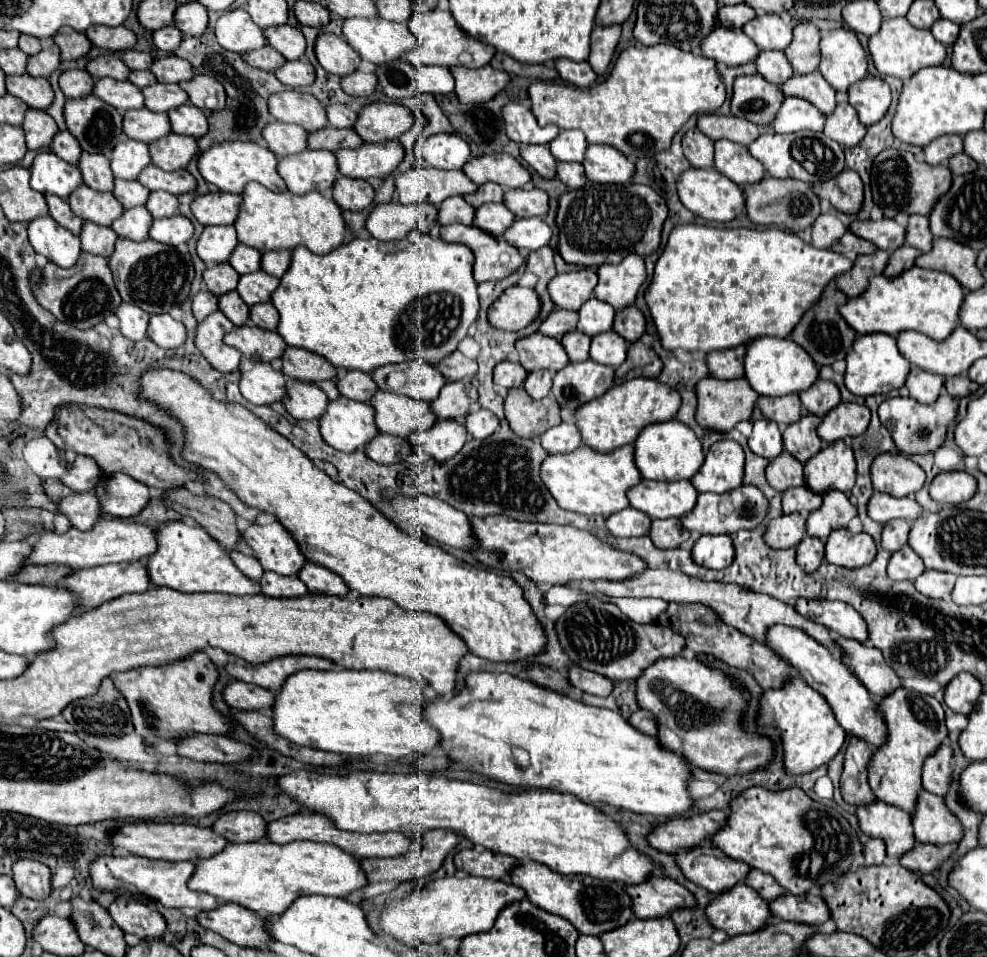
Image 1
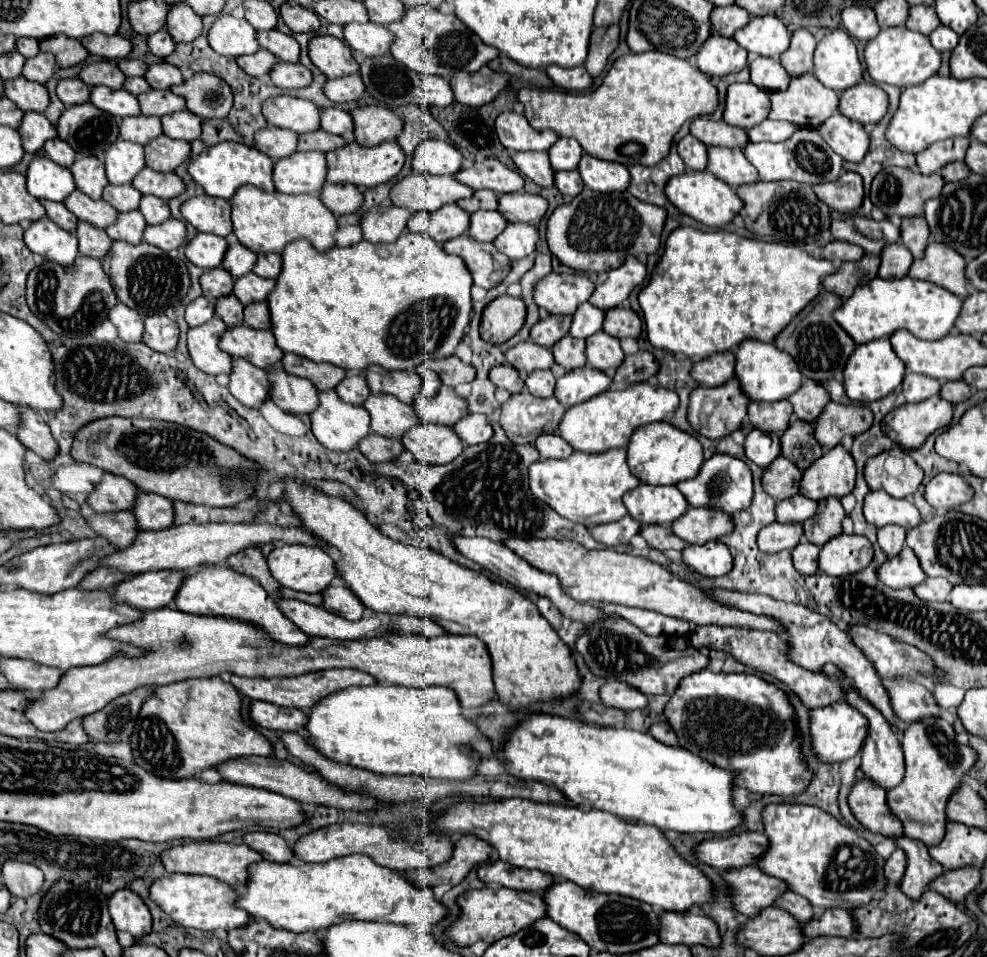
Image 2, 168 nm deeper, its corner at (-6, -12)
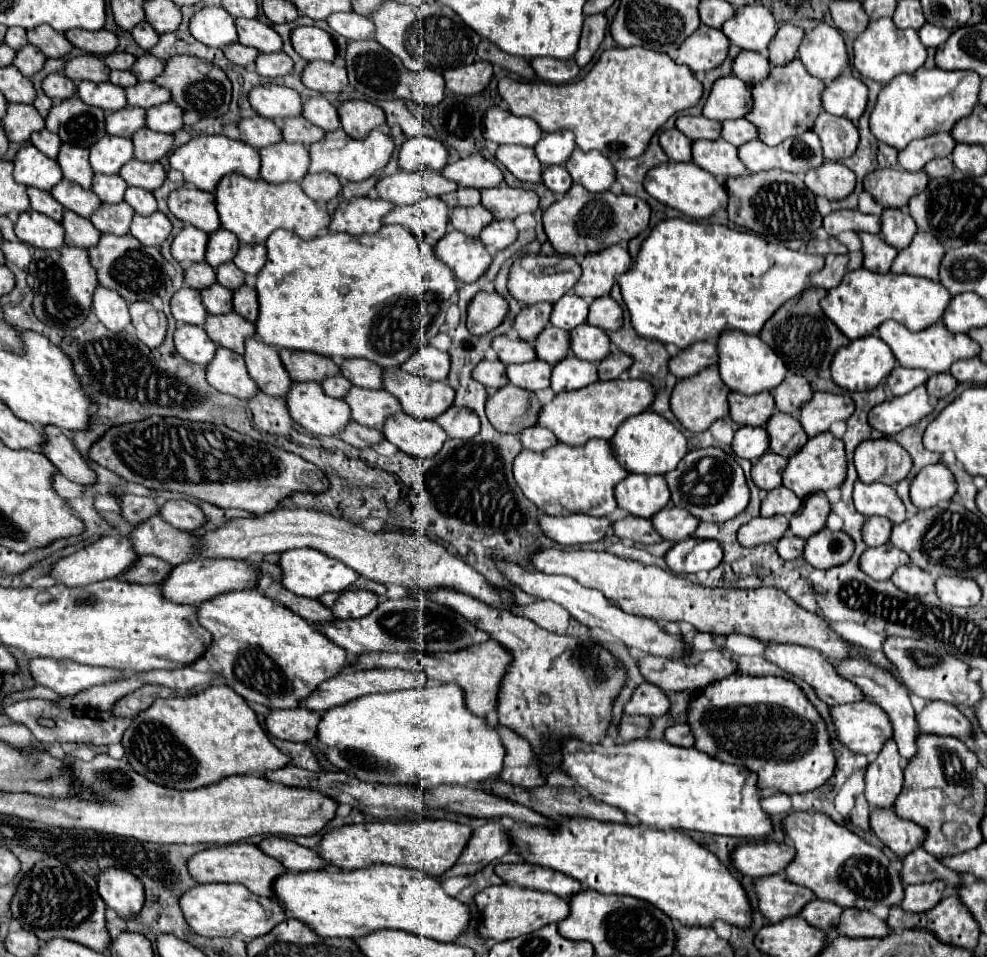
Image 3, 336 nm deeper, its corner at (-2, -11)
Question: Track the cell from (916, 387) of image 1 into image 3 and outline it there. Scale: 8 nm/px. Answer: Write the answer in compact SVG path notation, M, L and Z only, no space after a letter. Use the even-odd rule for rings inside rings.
M895 367L887 379L887 385L891 387L891 393L895 397L905 395L909 391L913 391L919 385L925 385L929 379L927 371L921 369L907 369L907 367Z

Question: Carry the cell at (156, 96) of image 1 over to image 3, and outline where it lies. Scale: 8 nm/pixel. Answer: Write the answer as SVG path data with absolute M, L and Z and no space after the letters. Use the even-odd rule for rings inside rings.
M137 83L127 91L127 103L131 107L143 107L143 109L151 109L159 103L169 103L171 101L171 91L157 87L155 83Z

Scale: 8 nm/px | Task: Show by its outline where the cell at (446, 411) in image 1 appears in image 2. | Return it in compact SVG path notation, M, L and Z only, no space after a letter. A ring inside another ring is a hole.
M445 384L437 390L437 396L417 396L413 404L417 416L421 422L441 424L441 426L453 426L463 414L467 414L467 404L463 398L457 396L457 392Z

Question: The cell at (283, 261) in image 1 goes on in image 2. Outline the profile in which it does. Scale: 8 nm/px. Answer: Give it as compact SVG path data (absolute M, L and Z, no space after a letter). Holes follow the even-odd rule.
M275 252L257 254L257 262L253 266L253 272L263 278L277 278L281 272L281 254L275 254Z

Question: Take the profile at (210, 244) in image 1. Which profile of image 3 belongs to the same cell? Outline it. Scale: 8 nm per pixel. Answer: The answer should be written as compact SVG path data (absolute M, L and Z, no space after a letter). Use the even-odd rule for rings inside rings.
M185 225L171 243L171 255L183 265L201 263L205 261L207 241L209 241L209 235L205 231L193 225Z

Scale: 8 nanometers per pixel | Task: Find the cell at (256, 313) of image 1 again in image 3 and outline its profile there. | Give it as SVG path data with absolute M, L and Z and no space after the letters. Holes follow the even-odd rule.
M249 285L237 289L233 293L233 311L239 313L241 317L245 317L251 323L257 323L257 315L259 315L259 301L257 301L257 291Z

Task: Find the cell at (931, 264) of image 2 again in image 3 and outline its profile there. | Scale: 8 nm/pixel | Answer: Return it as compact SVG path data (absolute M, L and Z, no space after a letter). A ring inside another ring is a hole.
M919 231L913 237L913 243L907 249L901 249L891 271L917 275L931 281L939 281L939 267L945 255L945 247L933 239L933 235L925 235Z

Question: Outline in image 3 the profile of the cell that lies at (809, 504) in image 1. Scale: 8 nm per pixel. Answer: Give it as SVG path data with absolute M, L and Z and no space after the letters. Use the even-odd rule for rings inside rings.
M777 487L767 493L765 501L761 503L761 517L771 517L771 515L793 515L801 509L803 501L789 491L787 487Z

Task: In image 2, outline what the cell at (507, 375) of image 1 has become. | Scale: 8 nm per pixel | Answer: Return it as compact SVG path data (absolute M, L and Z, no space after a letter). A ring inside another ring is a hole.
M501 364L501 366L495 366L491 372L489 372L489 378L491 382L497 386L497 388L505 388L509 390L511 394L519 394L523 390L523 380L521 376L517 374L517 370L509 364Z

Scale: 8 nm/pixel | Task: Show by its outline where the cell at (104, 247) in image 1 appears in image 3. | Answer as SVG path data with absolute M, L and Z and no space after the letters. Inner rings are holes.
M65 211L61 225L65 229L65 245L69 247L89 249L89 247L95 247L101 239L101 233L93 227L89 219L81 219L71 211Z

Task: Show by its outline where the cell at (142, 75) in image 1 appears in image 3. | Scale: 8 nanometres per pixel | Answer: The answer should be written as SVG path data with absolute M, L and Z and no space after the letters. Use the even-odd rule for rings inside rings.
M111 71L111 79L109 81L113 85L123 87L123 89L137 85L137 79L135 79L135 75L131 75L131 71Z

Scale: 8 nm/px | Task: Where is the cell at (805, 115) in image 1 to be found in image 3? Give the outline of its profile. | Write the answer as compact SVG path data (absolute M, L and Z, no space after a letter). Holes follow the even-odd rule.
M733 119L733 121L725 121L721 125L723 125L721 137L735 147L741 147L747 141L753 141L759 137L757 127L753 123L749 123L747 119Z

